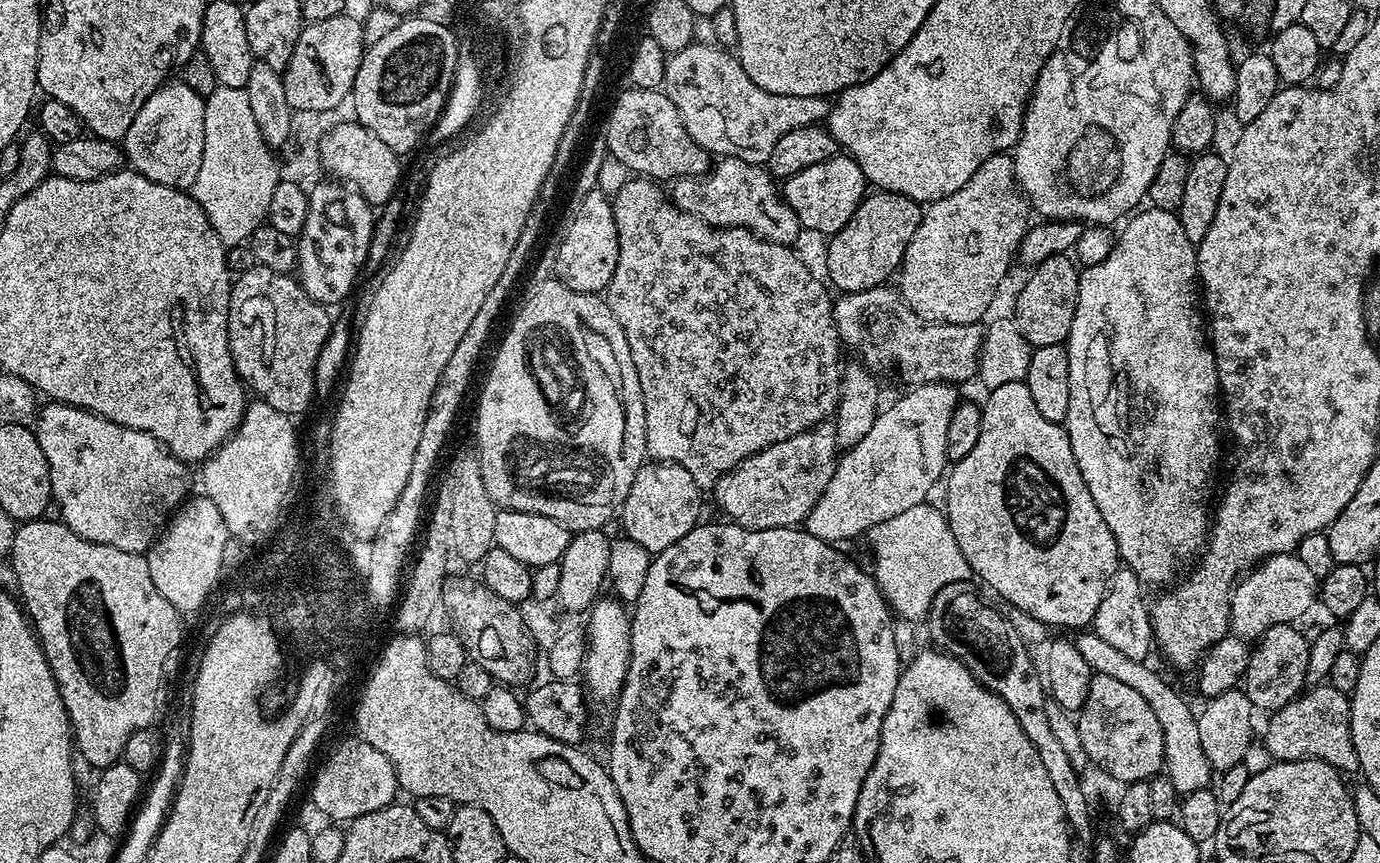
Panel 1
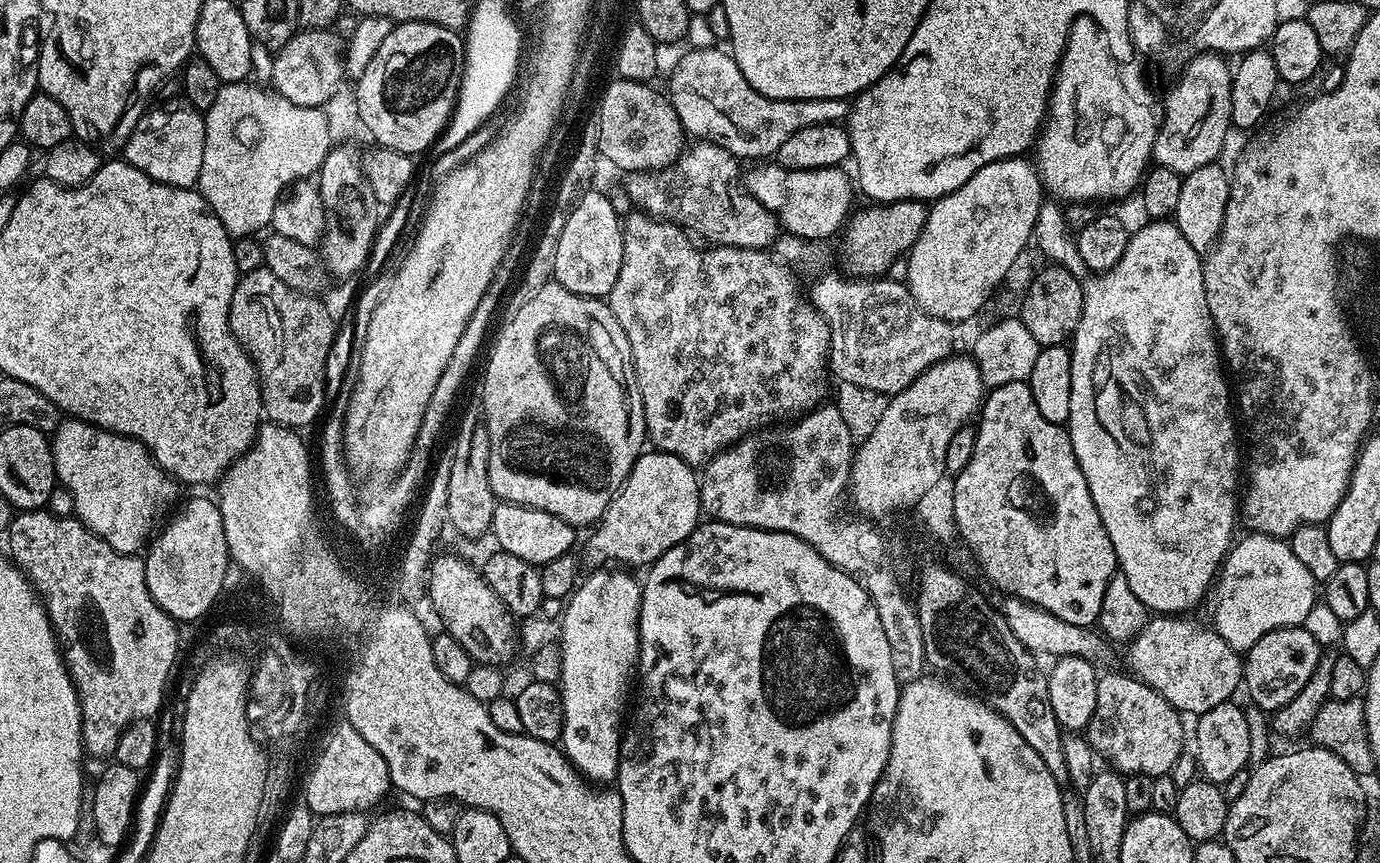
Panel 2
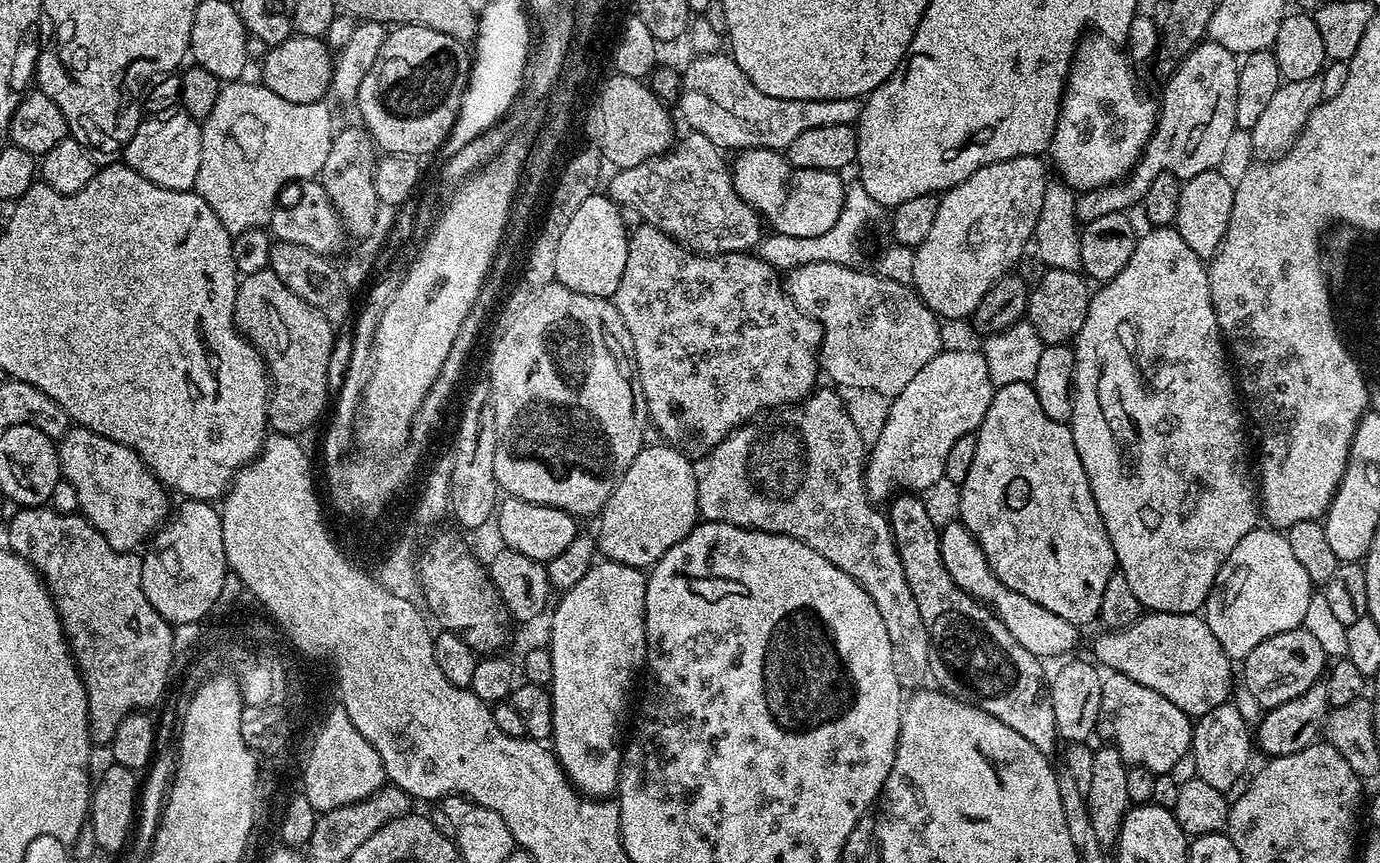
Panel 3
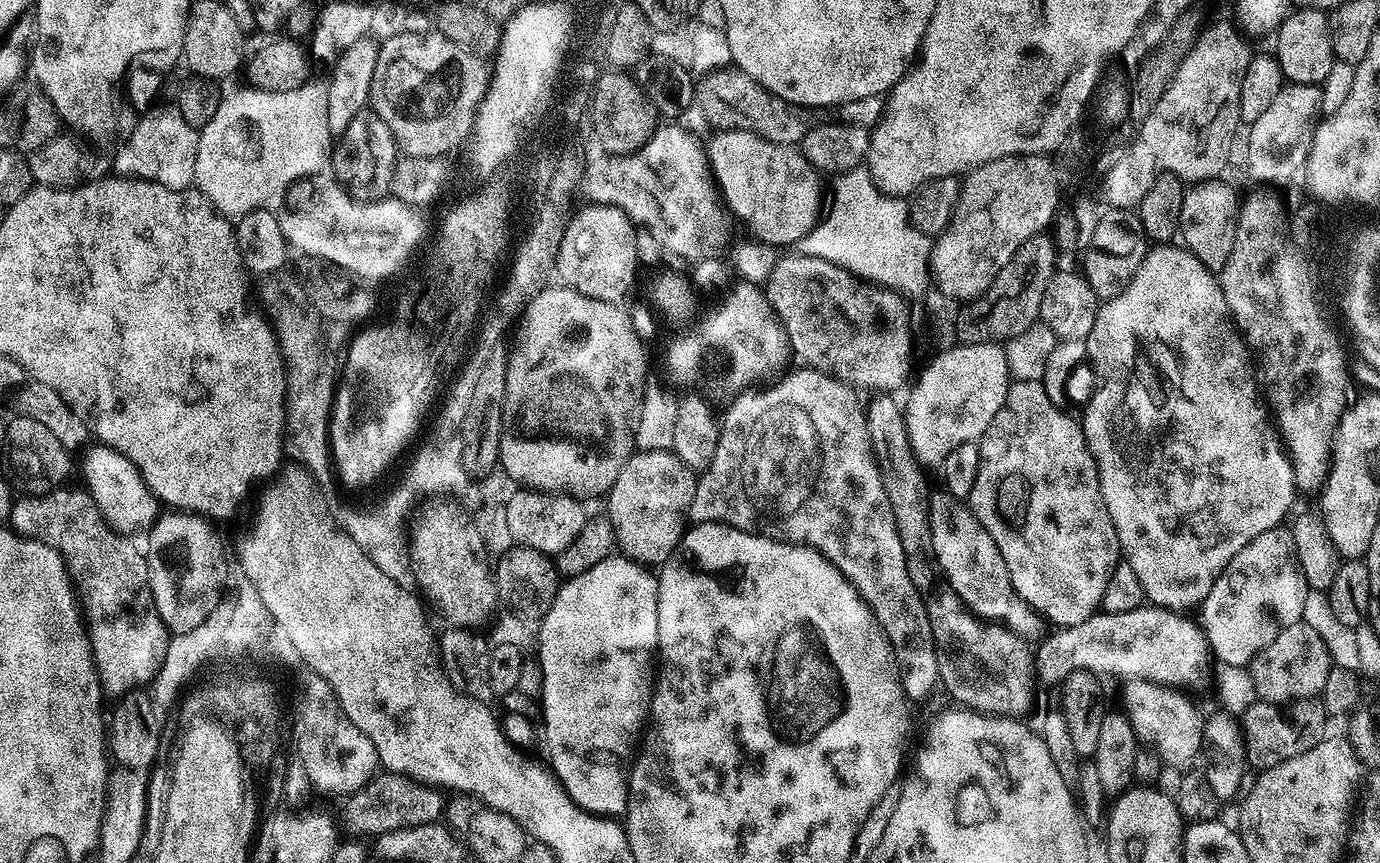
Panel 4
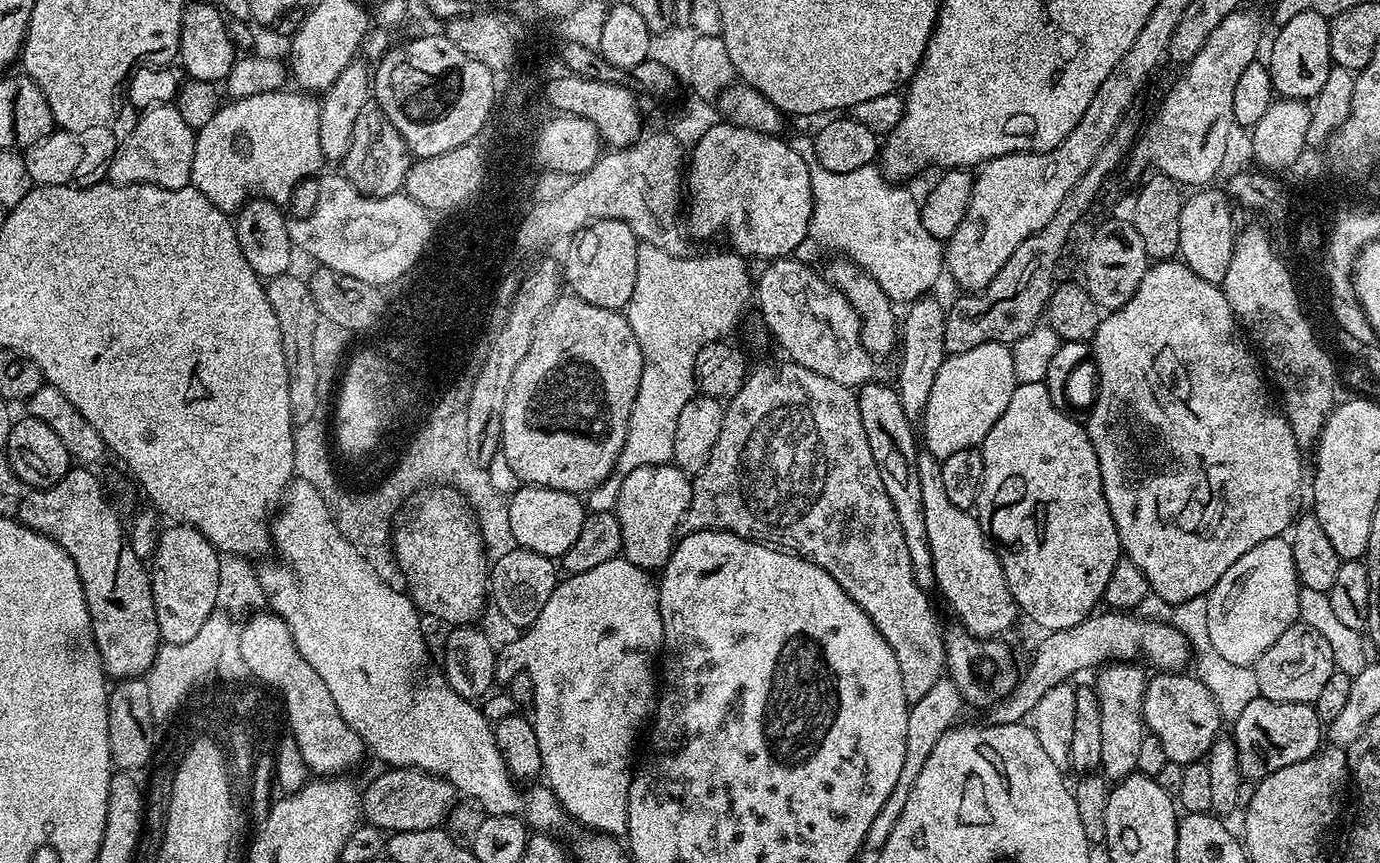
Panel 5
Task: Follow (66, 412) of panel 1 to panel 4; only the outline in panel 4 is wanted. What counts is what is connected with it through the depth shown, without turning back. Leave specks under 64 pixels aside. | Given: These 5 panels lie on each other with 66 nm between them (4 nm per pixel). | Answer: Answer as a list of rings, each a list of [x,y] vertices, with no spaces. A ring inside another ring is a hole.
[[[99,442],[85,447],[82,455],[84,461],[81,464],[79,461],[78,472],[80,468],[84,475],[83,487],[113,532],[125,538],[135,537],[135,532],[147,533],[161,515],[162,505],[146,486],[144,476],[136,468],[136,464],[130,462],[130,458],[118,454],[118,450]]]

